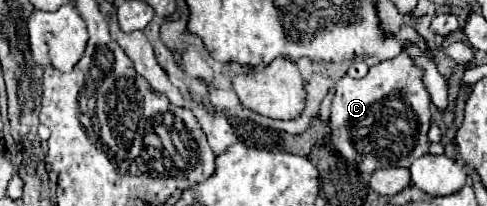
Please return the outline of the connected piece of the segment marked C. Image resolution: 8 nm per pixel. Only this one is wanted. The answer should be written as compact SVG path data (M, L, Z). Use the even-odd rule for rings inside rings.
M413 27L401 29L397 39L403 45L397 57L369 67L369 73L361 79L343 75L335 83L329 121L331 139L335 149L363 173L387 167L411 167L415 159L429 151L427 131L431 127L431 95L423 85L423 69L415 65L405 45L417 45L429 59L433 59L433 51ZM401 101L409 101L409 105Z

